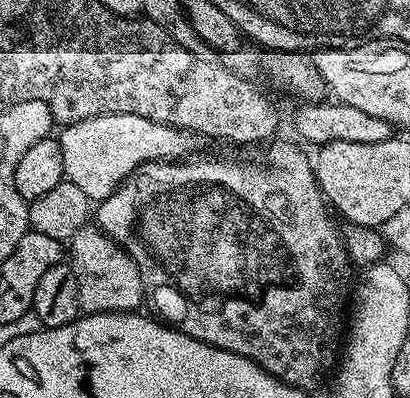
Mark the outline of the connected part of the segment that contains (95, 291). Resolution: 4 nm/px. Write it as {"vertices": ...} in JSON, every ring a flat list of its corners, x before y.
{"vertices":[[96,223,84,224,75,235,67,248,68,255,75,270,75,278,79,282,79,302,82,313,91,312,131,312,142,307,146,299,143,278,139,274,137,264,125,251,120,248,117,241,112,240]]}

